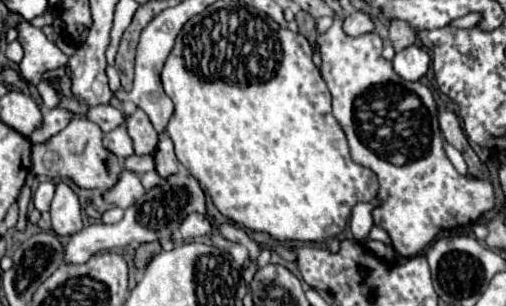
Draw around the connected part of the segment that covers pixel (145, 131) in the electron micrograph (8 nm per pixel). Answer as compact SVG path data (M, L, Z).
M136 109L128 117L126 127L128 127L128 135L134 141L134 153L136 155L150 155L150 153L154 153L156 143L158 143L158 135L156 135L148 115L142 109Z

